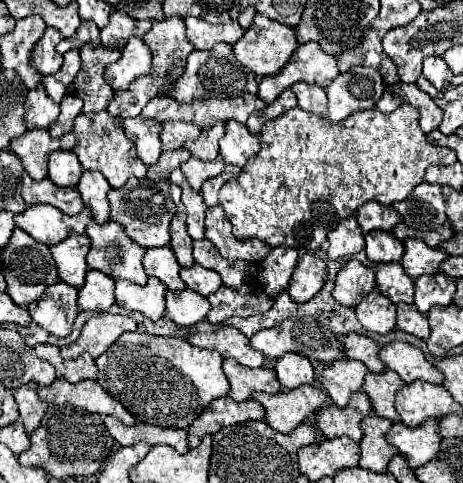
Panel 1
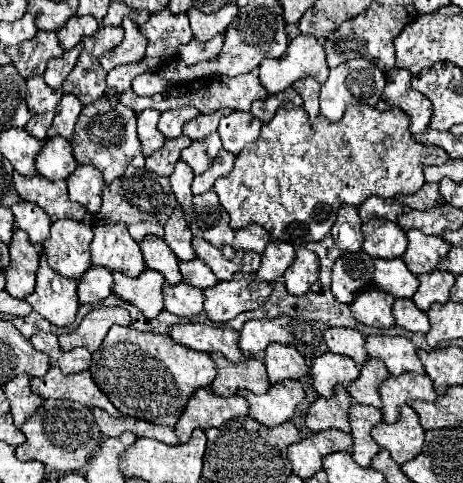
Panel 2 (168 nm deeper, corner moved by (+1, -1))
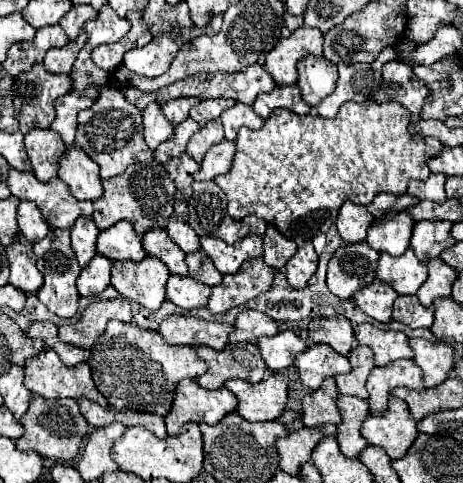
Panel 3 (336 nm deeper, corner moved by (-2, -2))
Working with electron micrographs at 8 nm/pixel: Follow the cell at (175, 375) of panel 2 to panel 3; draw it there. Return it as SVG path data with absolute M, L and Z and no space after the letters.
M120 320L108 322L106 332L94 342L90 352L88 364L92 368L94 384L116 410L128 408L168 416L178 382L184 378L198 378L208 372L206 362L198 358L194 348L170 346L158 332L124 324Z

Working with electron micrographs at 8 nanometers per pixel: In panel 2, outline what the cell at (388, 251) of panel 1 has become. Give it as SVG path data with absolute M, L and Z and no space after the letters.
M367 221L363 223L363 235L363 251L373 259L395 259L401 257L407 249L407 233L393 221Z

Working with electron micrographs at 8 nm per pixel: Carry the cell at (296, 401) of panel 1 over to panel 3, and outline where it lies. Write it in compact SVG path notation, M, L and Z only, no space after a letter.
M270 374L260 384L248 384L246 380L228 380L226 388L240 400L238 414L250 422L276 420L288 402L288 376Z

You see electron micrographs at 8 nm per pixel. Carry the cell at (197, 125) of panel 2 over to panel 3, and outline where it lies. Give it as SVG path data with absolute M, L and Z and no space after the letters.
M204 100L190 108L190 118L196 120L200 126L206 126L206 122L220 118L220 114L232 108L234 104L234 100Z

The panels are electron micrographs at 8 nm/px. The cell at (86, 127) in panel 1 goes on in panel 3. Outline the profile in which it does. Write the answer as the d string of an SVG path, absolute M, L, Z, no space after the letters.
M104 86L96 102L78 114L78 132L74 146L84 150L100 166L102 178L112 178L122 174L134 162L148 162L152 150L142 138L142 112L126 102L122 90Z

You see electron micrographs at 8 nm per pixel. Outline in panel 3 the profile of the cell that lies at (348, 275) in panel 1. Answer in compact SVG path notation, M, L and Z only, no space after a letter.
M366 242L346 244L334 252L328 264L328 288L342 300L350 300L362 286L376 278L378 252Z

